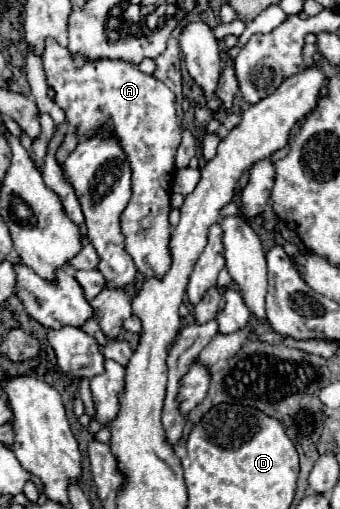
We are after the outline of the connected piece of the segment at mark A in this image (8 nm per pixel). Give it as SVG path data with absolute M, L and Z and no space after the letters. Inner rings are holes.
M46 40L46 50L42 56L48 84L54 88L56 104L66 112L68 124L78 128L78 136L92 136L102 124L112 124L114 134L124 148L130 168L132 168L132 198L122 214L122 232L126 236L126 252L132 256L138 272L144 278L160 278L172 266L172 252L168 240L172 236L172 226L168 222L170 214L170 188L174 178L174 158L180 144L182 126L176 118L176 98L174 94L154 76L144 76L138 66L124 60L98 60L88 64L76 64L68 48L62 48L56 40Z

